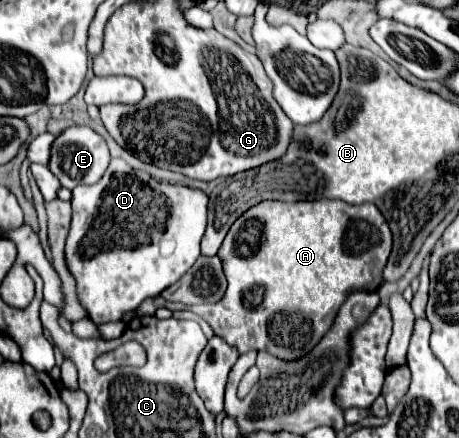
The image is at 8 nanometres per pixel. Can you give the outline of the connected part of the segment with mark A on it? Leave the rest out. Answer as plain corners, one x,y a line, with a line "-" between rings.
316,199
316,201
298,201
298,203
284,203
284,201
264,201
264,203
258,203
256,207
250,207
244,215
240,215
236,219
236,223
230,227
220,251
218,251
218,257
224,265
224,275
228,279
228,289
224,293
224,297
214,303
214,305
190,305
190,307
184,307
182,303
164,303
164,307
168,309
190,309
194,313
198,313
210,327
212,331
222,337
230,347
238,349
238,351
250,351
250,349
256,349
256,351
270,351
272,355
276,357
282,357
282,359
298,359
300,355
306,355
318,341
320,337
324,337
324,333
328,331
328,327
332,325
332,319
336,317
336,311
340,309
340,303
344,303
344,299
348,297
350,291
378,291
378,287
382,285
382,271
386,267
386,261
388,261
388,255
392,251
392,231
384,219
384,215
378,211
376,205
372,203
364,203
364,205
348,205
344,201
330,201
330,199

